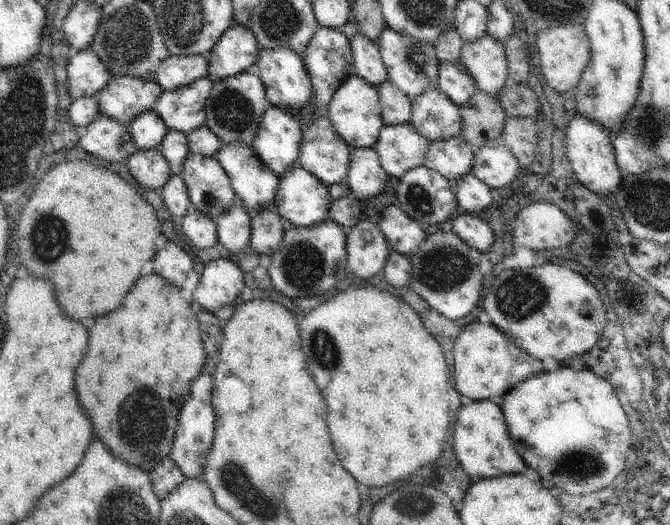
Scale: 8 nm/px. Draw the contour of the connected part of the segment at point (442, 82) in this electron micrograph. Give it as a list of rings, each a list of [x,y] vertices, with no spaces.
[[[460,60],[439,64],[437,84],[438,88],[459,107],[479,92],[472,74]]]

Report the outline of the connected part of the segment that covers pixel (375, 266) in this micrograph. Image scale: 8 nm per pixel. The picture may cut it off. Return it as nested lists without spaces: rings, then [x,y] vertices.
[[[361,218],[356,226],[346,231],[348,262],[345,272],[360,278],[360,284],[376,274],[382,274],[390,252],[386,237],[378,226],[366,230],[362,224]]]

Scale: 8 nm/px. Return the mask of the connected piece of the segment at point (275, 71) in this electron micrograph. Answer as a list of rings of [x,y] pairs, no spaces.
[[[280,46],[274,50],[272,48],[260,49],[254,68],[266,86],[266,100],[271,106],[296,108],[302,125],[312,124],[312,120],[317,117],[318,113],[314,112],[312,83],[300,54],[296,54],[294,50],[286,46]]]

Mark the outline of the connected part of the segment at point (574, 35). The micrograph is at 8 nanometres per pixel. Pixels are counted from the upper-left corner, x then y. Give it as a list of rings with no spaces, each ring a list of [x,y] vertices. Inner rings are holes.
[[[560,24],[556,28],[552,26],[546,30],[540,30],[536,44],[538,44],[538,54],[540,54],[540,70],[544,74],[547,85],[558,94],[572,92],[572,88],[576,90],[590,60],[590,40],[583,25]]]

